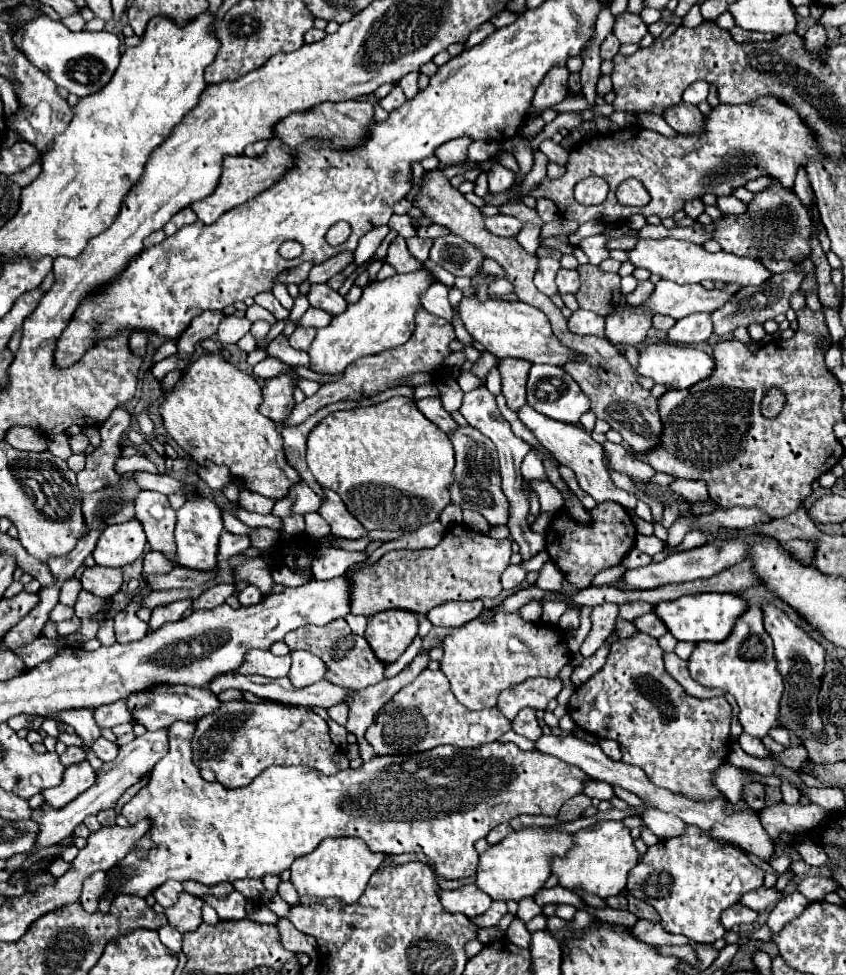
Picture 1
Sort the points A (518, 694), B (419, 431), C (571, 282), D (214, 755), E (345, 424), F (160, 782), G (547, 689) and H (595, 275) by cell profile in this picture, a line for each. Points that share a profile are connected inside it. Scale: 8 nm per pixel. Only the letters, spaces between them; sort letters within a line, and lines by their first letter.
A G
B E
C
D
F
H

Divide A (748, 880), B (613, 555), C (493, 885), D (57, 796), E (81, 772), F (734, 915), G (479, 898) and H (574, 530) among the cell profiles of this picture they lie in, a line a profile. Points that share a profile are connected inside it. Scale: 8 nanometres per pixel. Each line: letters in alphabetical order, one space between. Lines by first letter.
A
B H
C
D E
F
G

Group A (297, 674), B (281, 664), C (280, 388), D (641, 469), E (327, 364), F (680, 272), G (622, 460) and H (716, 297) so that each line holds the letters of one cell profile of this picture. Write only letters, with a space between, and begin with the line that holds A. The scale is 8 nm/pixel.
A
B
C
D G
E
F
H

